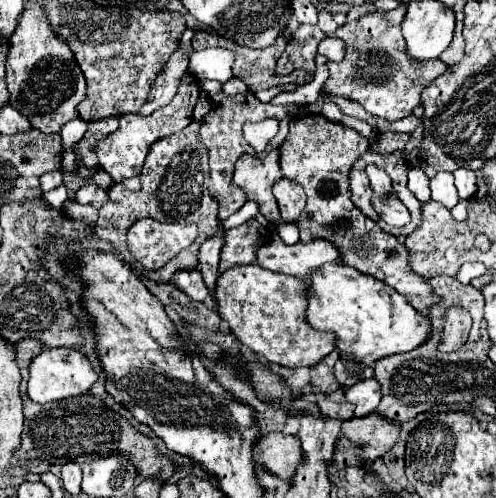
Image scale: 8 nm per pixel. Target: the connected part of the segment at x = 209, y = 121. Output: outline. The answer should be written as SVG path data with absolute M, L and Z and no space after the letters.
M243 92L243 94L235 94L235 96L223 96L221 102L211 102L211 110L209 114L203 118L201 126L199 126L199 142L205 144L205 148L209 150L209 168L211 168L211 184L209 184L209 192L215 198L215 202L219 204L219 212L217 218L225 220L229 218L233 212L237 212L243 204L245 204L245 194L241 194L241 190L237 190L237 186L231 184L231 176L233 176L233 168L235 162L243 156L243 154L251 154L251 146L243 140L243 136L239 134L239 128L243 126L243 120L259 120L259 118L269 118L271 114L275 118L279 118L279 132L277 136L269 142L269 150L275 150L283 144L285 136L287 136L287 124L293 116L297 116L301 112L299 104L287 104L287 106L273 106L271 102L261 102L255 98L255 94L251 92Z

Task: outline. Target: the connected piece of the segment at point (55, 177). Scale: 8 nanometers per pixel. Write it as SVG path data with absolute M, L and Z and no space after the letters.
M57 170L57 174L47 174L47 176L41 178L41 190L43 190L43 192L49 192L49 190L61 186L61 184L63 184L63 174L61 174L61 170Z

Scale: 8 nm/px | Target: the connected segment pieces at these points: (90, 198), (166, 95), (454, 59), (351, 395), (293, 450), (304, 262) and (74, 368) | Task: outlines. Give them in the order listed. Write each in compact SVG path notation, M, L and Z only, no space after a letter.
M87 184L87 186L81 186L77 192L75 192L75 198L73 198L77 204L93 204L93 206L101 206L107 202L107 190L99 188L97 184Z
M177 50L173 54L173 58L169 58L169 62L163 66L161 74L155 78L145 106L141 106L141 110L137 112L139 116L149 116L153 110L157 110L173 100L173 94L177 92L177 86L179 86L183 74L187 72L187 64L189 64L189 58L181 50Z
M457 20L457 26L455 26L455 34L453 34L453 42L445 48L441 60L445 60L445 64L457 64L461 58L463 58L463 50L465 50L465 40L463 40L463 34L461 34L461 28L463 28L463 22Z
M375 378L361 380L347 388L345 396L355 406L355 416L369 416L381 402L381 388Z
M283 432L267 434L255 444L255 460L265 464L267 470L271 470L283 480L293 478L299 464L303 462L301 458L301 442L295 436L287 436Z
M275 236L271 242L263 244L261 250L257 250L257 262L261 268L267 268L271 272L305 278L311 272L319 270L323 264L339 264L341 254L331 242L321 238L307 244L297 242L293 246L287 246L279 236Z
M51 348L43 350L39 356L33 358L29 364L29 384L27 384L27 396L33 402L45 404L51 400L63 400L71 396L79 396L87 392L97 382L97 372L93 370L87 356L79 350L71 348Z

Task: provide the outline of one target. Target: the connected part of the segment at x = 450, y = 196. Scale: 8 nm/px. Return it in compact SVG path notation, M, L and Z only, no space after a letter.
M441 171L430 180L431 198L439 200L439 192L441 192L441 202L447 208L455 206L455 190L454 177L452 173Z

